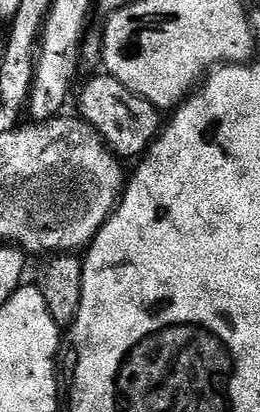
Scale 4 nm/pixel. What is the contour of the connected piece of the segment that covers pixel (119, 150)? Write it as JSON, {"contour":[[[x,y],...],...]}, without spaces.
{"contour":[[[99,72],[96,78],[84,84],[83,91],[79,94],[77,114],[98,134],[102,134],[103,141],[123,160],[138,159],[146,154],[165,125],[164,115],[157,107],[149,104],[149,100],[138,98],[133,92],[129,92],[129,88],[121,84],[121,80],[106,72]]]}

